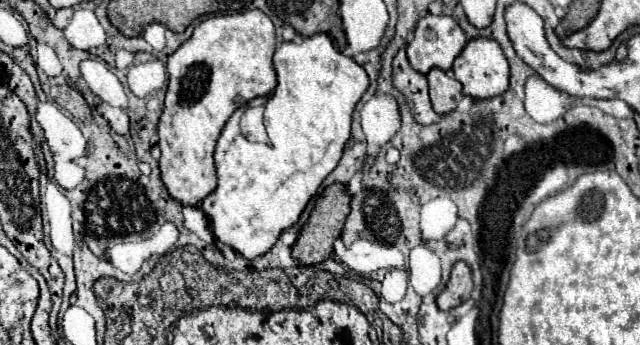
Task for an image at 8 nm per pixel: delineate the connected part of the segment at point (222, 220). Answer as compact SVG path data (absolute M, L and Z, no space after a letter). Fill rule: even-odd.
M318 33L312 37L306 37L300 43L284 41L272 59L274 71L276 71L276 89L266 95L252 99L244 107L236 109L234 115L228 119L226 127L222 129L222 135L216 145L216 171L218 171L218 187L202 201L202 209L206 211L212 233L218 241L230 245L234 251L242 253L246 259L254 259L258 255L264 255L272 249L272 245L278 241L278 235L296 225L302 211L306 209L308 201L318 193L318 187L322 181L336 169L344 145L350 139L350 119L356 103L360 101L362 93L368 89L370 79L366 71L352 59L342 55L334 45L332 39L326 33ZM264 105L264 125L266 133L272 141L272 147L262 143L252 143L244 137L240 131L240 117L248 107Z

